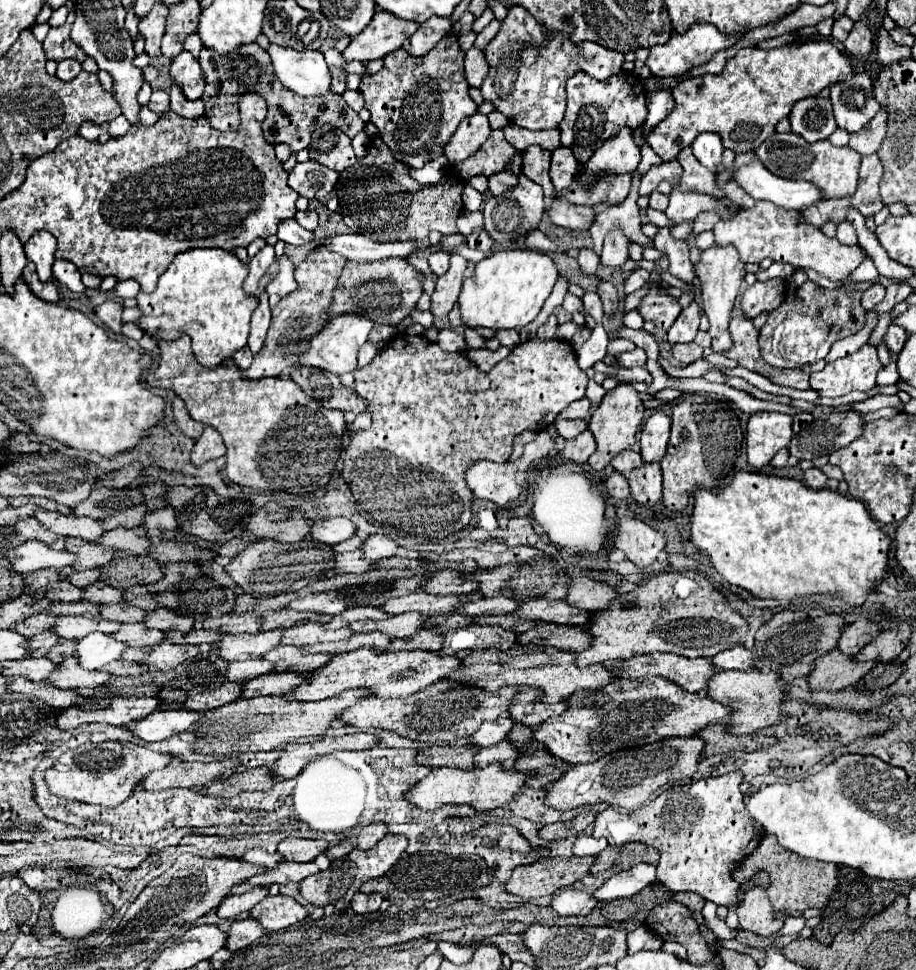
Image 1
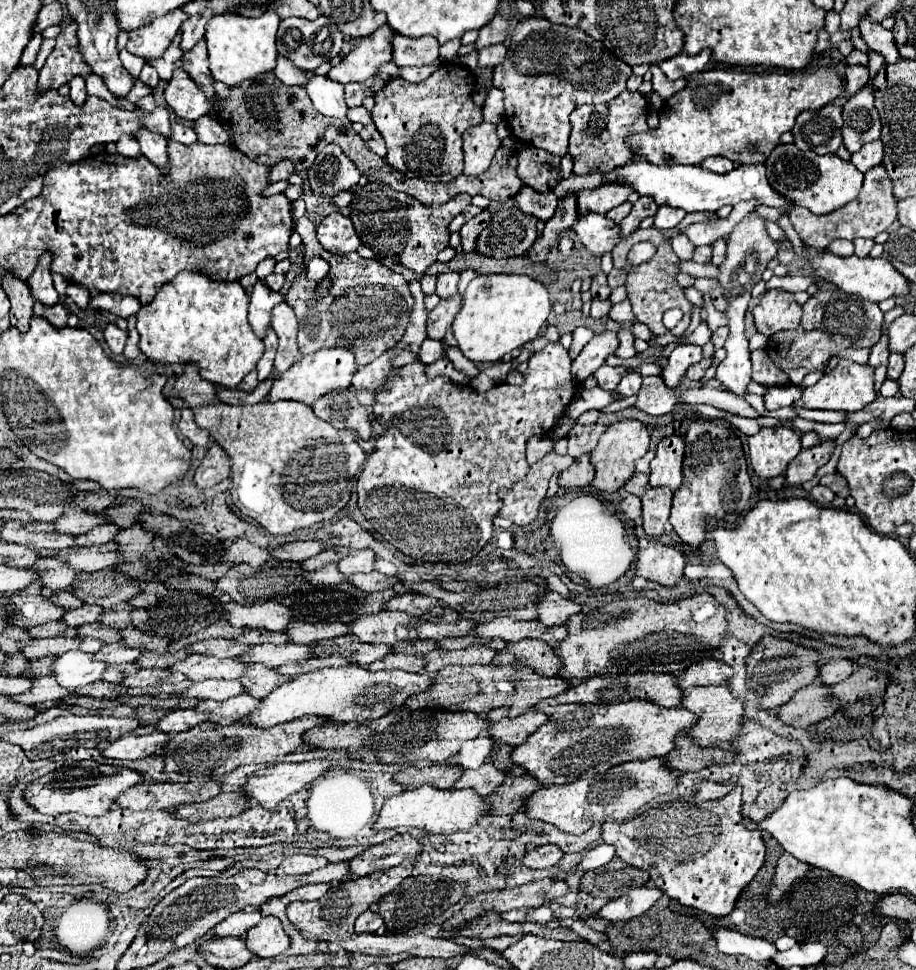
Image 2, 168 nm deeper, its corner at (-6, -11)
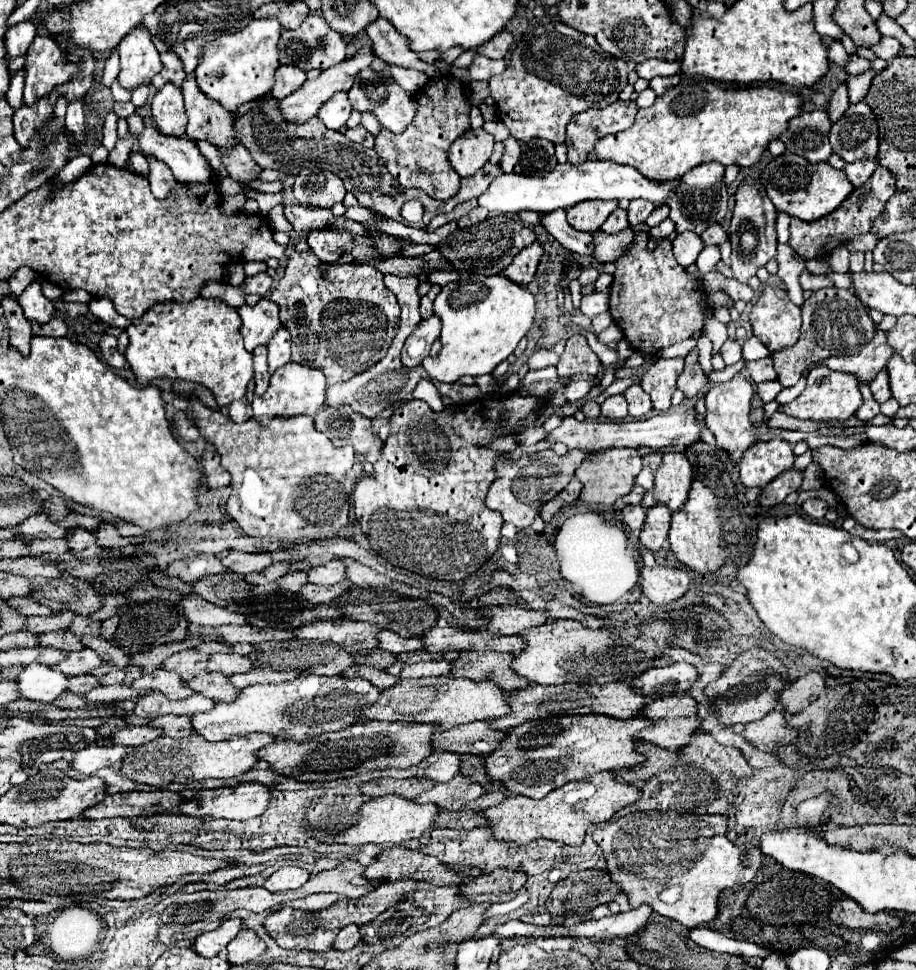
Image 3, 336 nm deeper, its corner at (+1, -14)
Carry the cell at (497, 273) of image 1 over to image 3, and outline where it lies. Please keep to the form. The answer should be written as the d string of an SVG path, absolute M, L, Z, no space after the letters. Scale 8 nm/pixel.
M464 273L460 275L458 281L444 285L434 299L434 315L440 317L442 321L442 333L440 333L442 349L438 357L424 359L422 367L426 369L430 379L436 379L442 383L456 383L464 375L480 377L480 375L492 373L494 367L502 363L516 349L520 339L532 327L534 313L536 313L536 301L526 287L518 287L518 283L512 283L504 275L484 277L478 273Z

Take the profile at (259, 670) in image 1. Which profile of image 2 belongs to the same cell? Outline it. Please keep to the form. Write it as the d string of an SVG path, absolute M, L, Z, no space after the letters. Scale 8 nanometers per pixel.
M203 680L203 682L195 682L185 694L187 698L213 698L213 700L227 700L231 696L239 696L241 692L245 692L245 686L241 684L241 680Z

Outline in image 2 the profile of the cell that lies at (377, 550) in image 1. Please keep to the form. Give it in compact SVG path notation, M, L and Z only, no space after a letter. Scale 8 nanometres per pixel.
M365 548L365 550L353 550L351 554L347 554L343 560L339 560L339 570L343 574L357 574L357 572L371 572L373 570L373 564L375 564L377 556L373 550Z

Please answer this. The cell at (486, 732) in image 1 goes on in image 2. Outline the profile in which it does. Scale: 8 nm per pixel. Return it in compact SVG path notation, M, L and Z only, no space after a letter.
M483 734L467 744L463 744L463 748L459 750L459 758L457 758L457 764L463 766L463 768L479 768L491 754L495 746L495 738Z

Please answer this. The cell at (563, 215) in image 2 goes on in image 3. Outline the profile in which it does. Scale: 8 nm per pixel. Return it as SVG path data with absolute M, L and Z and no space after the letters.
M534 241L532 247L526 247L510 265L508 269L504 269L504 275L508 279L512 279L514 283L526 287L532 279L534 279L534 273L536 273L536 267L538 267L538 261L542 257L542 245L538 241Z

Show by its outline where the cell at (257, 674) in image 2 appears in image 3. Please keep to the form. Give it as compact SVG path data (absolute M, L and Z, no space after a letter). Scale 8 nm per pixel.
M200 673L196 679L186 681L186 685L204 697L210 697L212 701L228 701L236 699L238 689L234 689L228 683L228 677L222 673Z

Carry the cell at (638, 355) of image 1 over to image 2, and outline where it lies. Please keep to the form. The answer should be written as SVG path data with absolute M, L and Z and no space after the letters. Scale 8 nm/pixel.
M627 372L623 378L621 378L621 382L619 382L619 386L615 388L621 396L631 396L631 394L637 394L639 392L639 388L641 388L641 380L643 380L643 376L639 374L639 372Z

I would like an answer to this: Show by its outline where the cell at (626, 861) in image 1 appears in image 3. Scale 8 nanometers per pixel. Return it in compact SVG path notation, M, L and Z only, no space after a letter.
M576 871L556 883L544 907L552 919L566 919L572 911L584 915L602 903L610 903L618 891L620 887L612 883L606 871Z

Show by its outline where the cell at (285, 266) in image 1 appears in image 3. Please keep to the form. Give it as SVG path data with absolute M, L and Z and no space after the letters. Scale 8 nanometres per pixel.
M280 327L268 345L268 371L274 373L278 367L290 361L290 335Z

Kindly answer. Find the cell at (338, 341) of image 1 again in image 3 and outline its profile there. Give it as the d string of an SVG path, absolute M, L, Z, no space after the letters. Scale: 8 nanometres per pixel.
M286 363L272 375L268 391L260 397L254 397L252 401L254 419L262 425L268 425L276 415L278 417L298 417L298 415L312 417L324 405L324 395L326 395L326 379L320 369L304 367L298 363Z

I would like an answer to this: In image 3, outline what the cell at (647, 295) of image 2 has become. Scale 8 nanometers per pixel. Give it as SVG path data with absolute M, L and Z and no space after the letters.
M636 233L632 249L614 263L616 273L610 285L610 313L634 351L656 355L664 347L700 333L708 303L702 279L690 277L686 269L678 265L670 239L658 241L654 251L648 251L646 245L648 235Z

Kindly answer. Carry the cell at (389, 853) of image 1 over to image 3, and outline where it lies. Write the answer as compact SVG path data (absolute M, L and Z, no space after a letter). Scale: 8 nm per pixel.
M402 879L400 883L378 883L376 891L372 891L372 895L366 895L364 899L358 901L340 901L324 911L296 911L292 907L284 907L280 911L270 913L264 919L264 929L270 937L274 937L274 941L282 947L282 949L308 949L308 951L328 951L332 947L332 939L338 935L338 931L346 925L364 925L372 919L376 919L380 913L384 913L388 907L400 903L406 899L406 895L410 891L416 889L424 889L426 885L414 879Z

